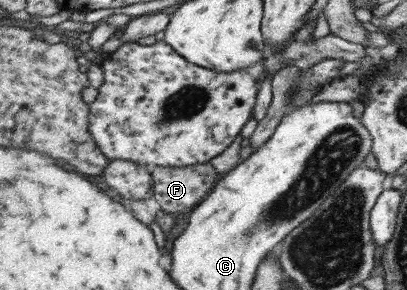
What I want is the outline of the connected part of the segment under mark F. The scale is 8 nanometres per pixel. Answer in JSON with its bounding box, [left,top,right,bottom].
[150,162,219,213]

